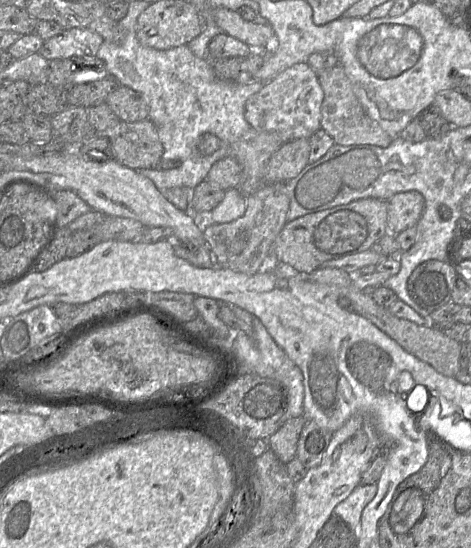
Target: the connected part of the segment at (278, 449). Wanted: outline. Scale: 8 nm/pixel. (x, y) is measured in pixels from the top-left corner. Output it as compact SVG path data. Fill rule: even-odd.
M305 415L291 418L267 439L269 449L283 464L296 457L299 435L307 420Z

